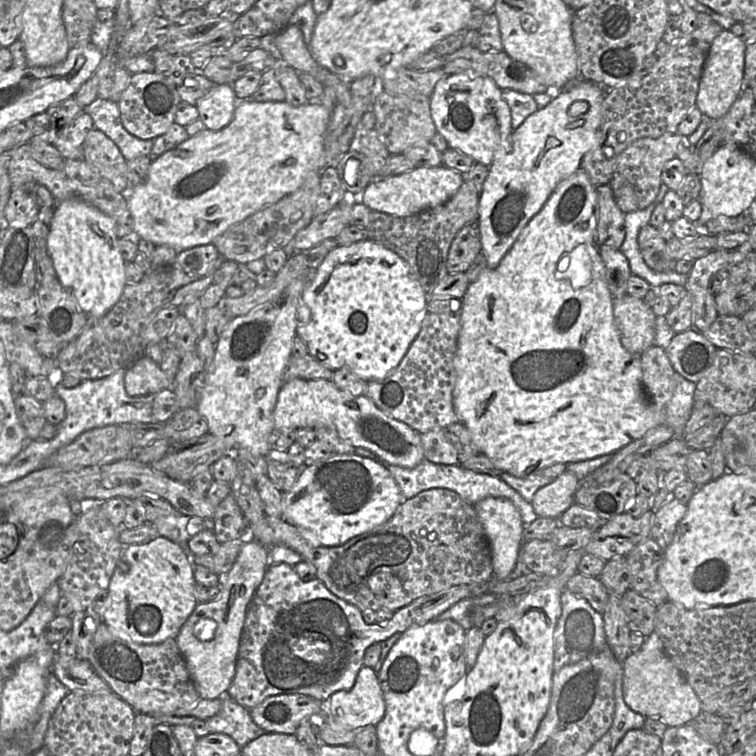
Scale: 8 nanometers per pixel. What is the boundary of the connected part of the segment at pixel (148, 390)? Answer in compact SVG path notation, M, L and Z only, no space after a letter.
M143 355L126 369L124 382L130 396L139 396L173 389L173 380L162 371L158 363Z

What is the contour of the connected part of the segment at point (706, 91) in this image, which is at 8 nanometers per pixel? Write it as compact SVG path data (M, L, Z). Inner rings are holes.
M722 30L713 40L707 55L695 106L708 119L718 119L725 115L743 90L745 50L747 43L730 30Z

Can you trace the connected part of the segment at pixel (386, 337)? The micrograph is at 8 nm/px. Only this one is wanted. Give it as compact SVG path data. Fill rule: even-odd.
M369 238L351 245L339 245L326 256L318 268L312 271L310 280L301 294L301 303L308 308L310 320L306 325L297 325L296 336L303 339L307 345L308 354L325 368L336 371L340 368L347 367L363 380L383 380L397 368L409 350L412 342L417 337L426 315L428 297L429 293L423 291L415 273L408 263L383 245Z

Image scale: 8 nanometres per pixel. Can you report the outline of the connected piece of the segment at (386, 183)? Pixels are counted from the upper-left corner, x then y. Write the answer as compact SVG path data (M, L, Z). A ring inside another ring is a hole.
M444 165L417 167L397 176L378 177L371 180L363 190L361 203L371 211L407 217L446 203L454 196L465 180L465 175Z

